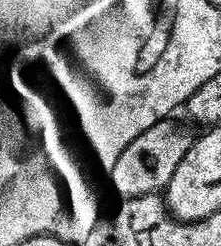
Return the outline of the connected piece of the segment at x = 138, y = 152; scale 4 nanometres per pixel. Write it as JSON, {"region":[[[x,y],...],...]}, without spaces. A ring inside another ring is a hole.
{"region":[[[169,117],[150,125],[146,133],[134,137],[122,153],[118,153],[118,161],[114,161],[114,169],[107,172],[106,179],[112,182],[112,191],[120,199],[133,199],[142,195],[153,195],[165,190],[174,177],[174,169],[182,157],[192,147],[194,138],[193,132],[188,132],[186,128],[179,127],[175,123],[175,118]]]}

